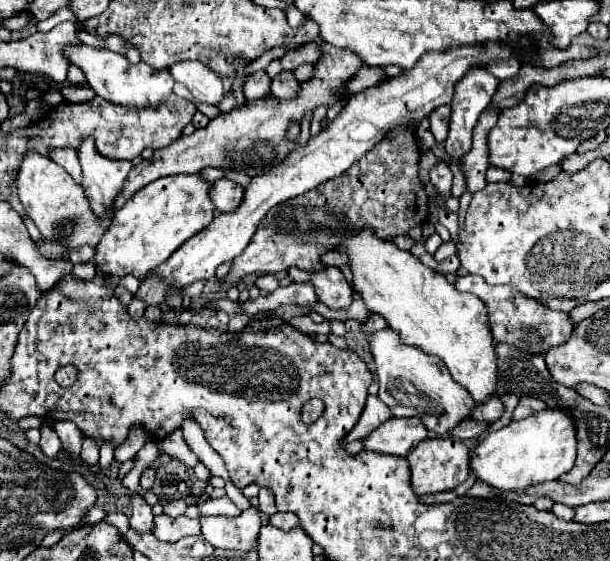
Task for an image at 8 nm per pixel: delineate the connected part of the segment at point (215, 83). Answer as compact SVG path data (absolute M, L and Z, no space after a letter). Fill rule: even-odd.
M181 61L171 65L171 75L175 81L187 85L191 95L203 103L219 105L223 99L223 83L221 79L203 63L197 61Z

